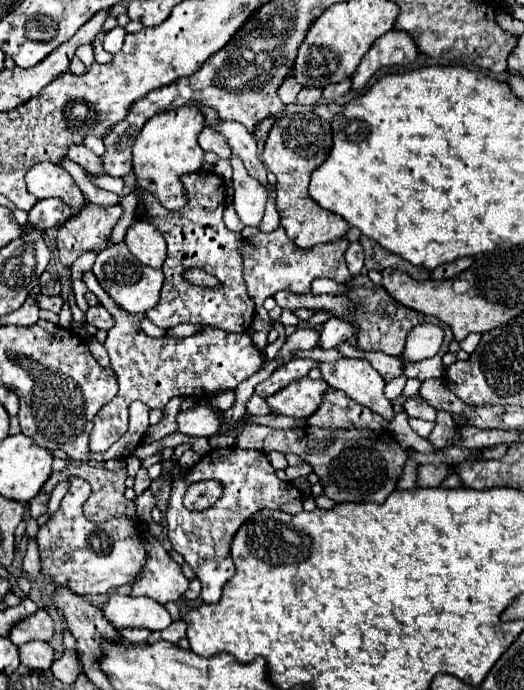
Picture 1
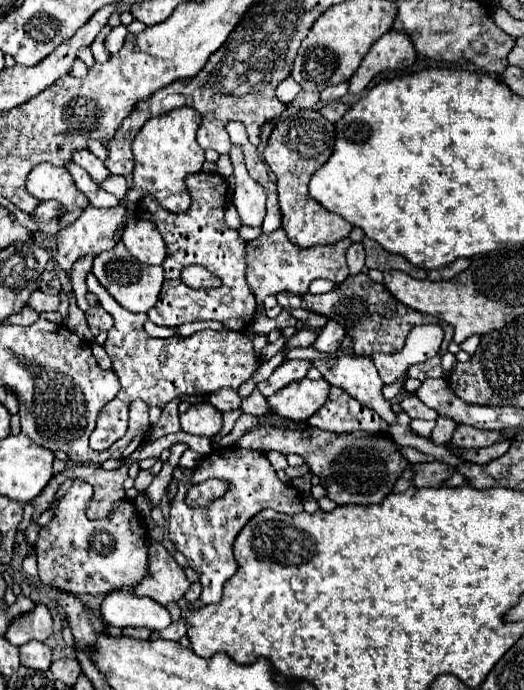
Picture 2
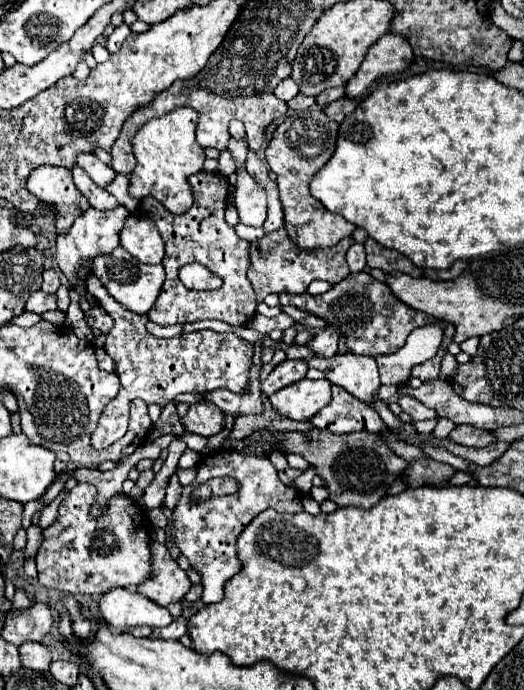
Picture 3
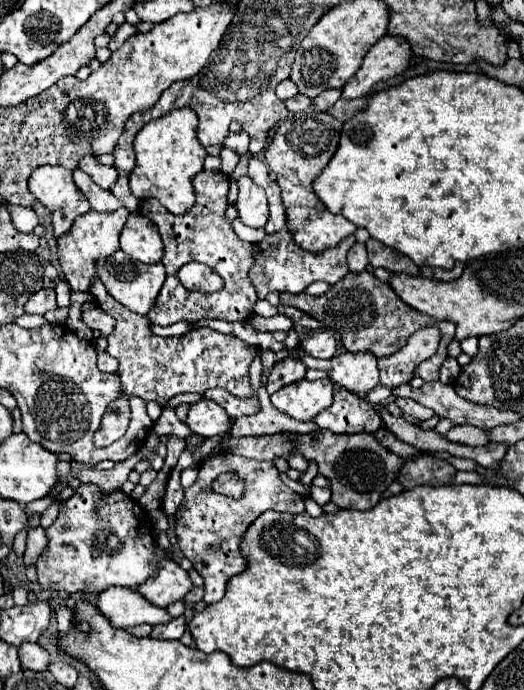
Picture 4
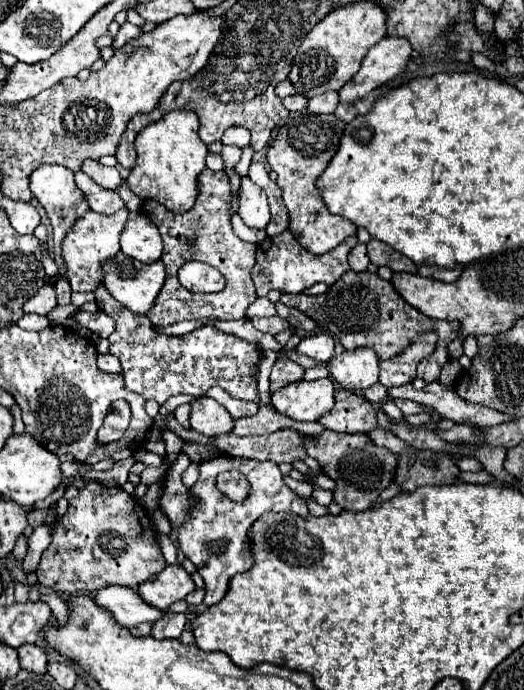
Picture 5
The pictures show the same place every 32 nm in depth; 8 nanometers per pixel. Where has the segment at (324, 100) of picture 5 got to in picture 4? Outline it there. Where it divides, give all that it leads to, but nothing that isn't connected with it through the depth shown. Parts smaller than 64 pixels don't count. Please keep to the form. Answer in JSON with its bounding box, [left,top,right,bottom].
[312,90,340,112]

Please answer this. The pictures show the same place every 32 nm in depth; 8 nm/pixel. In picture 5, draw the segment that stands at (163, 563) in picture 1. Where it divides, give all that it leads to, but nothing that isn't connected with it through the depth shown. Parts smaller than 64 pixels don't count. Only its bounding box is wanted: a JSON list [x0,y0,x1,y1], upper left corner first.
[138,566,196,610]

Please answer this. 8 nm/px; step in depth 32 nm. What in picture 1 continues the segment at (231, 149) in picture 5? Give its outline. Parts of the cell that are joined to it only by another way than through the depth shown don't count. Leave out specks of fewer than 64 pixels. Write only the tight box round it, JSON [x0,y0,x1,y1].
[214,158,232,184]

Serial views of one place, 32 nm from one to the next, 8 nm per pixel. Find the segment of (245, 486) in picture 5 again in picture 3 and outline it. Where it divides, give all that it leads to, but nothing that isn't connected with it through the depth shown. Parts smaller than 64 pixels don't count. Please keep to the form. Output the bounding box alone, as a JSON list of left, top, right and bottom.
[196,478,240,496]

